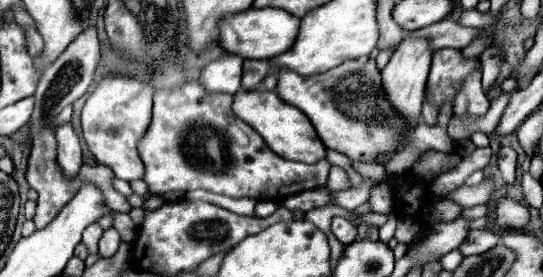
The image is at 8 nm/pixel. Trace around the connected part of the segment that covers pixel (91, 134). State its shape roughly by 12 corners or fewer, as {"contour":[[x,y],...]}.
{"contour":[[102,74],[82,108],[92,156],[120,180],[144,176],[138,140],[154,88]]}

